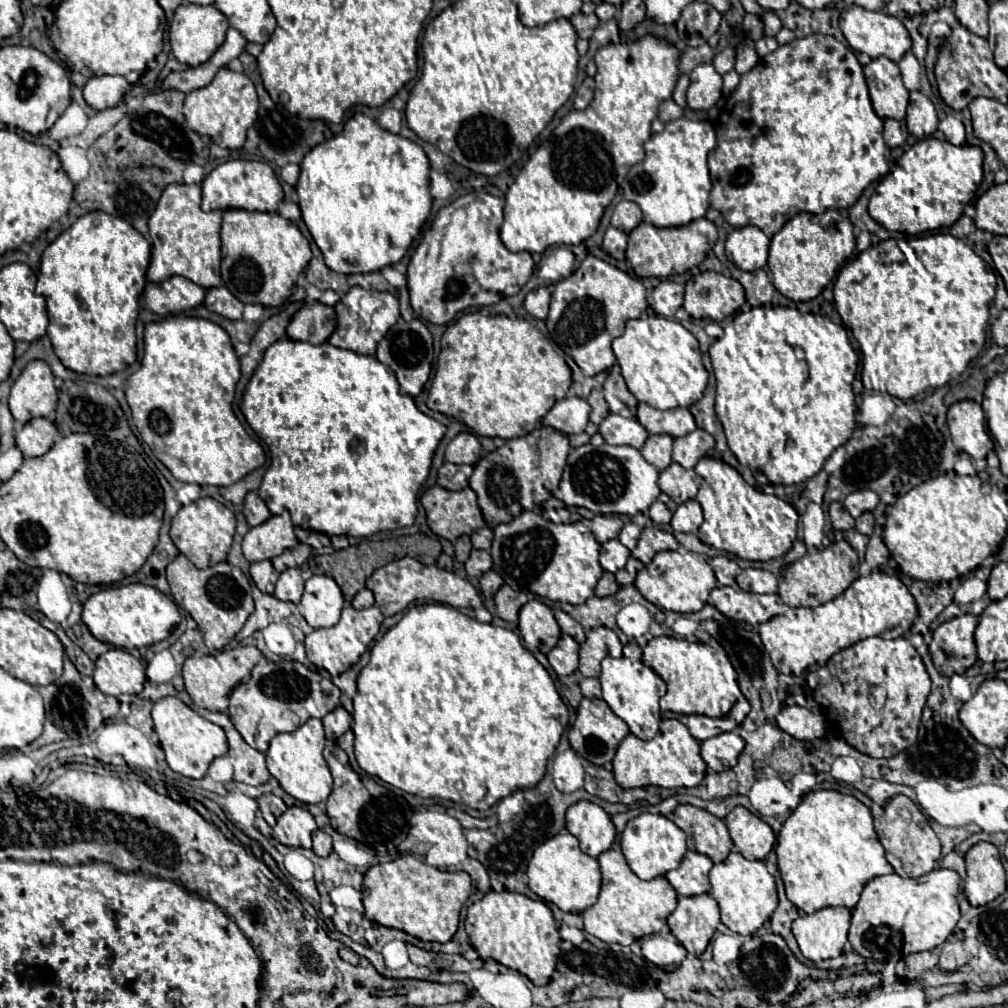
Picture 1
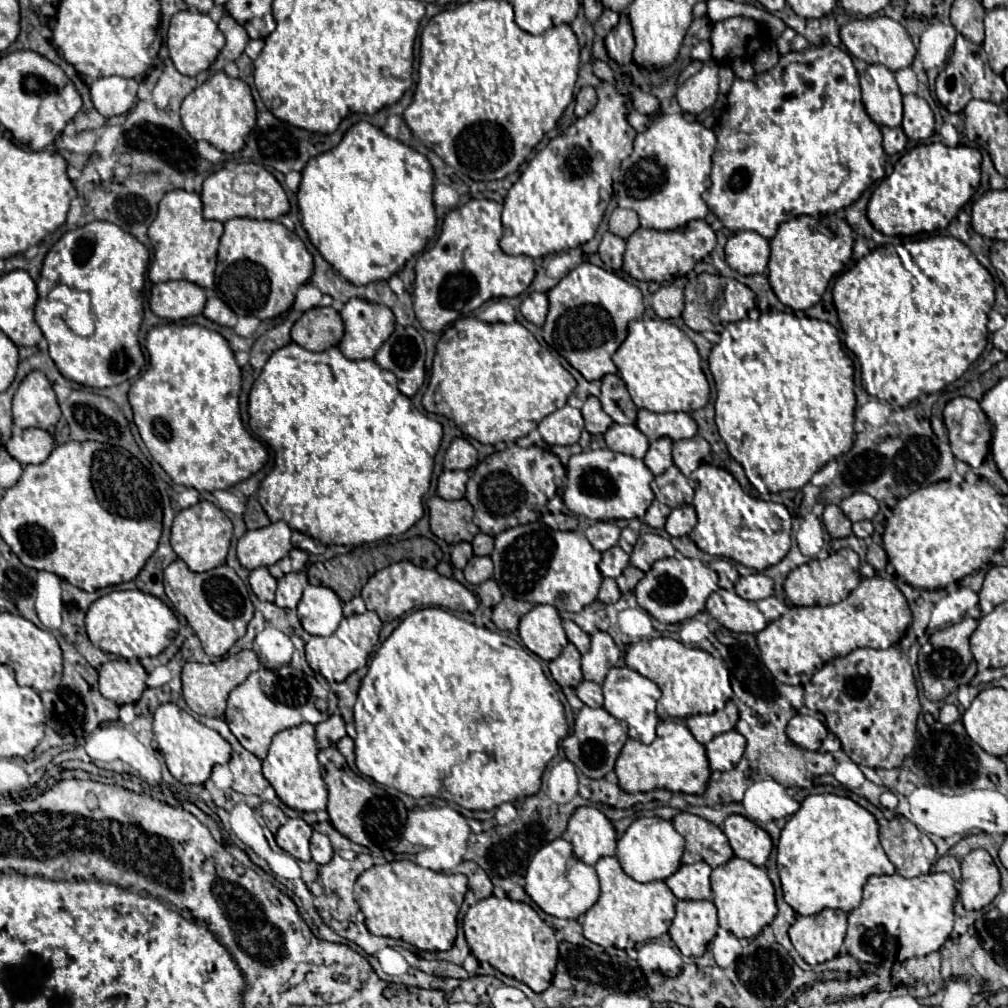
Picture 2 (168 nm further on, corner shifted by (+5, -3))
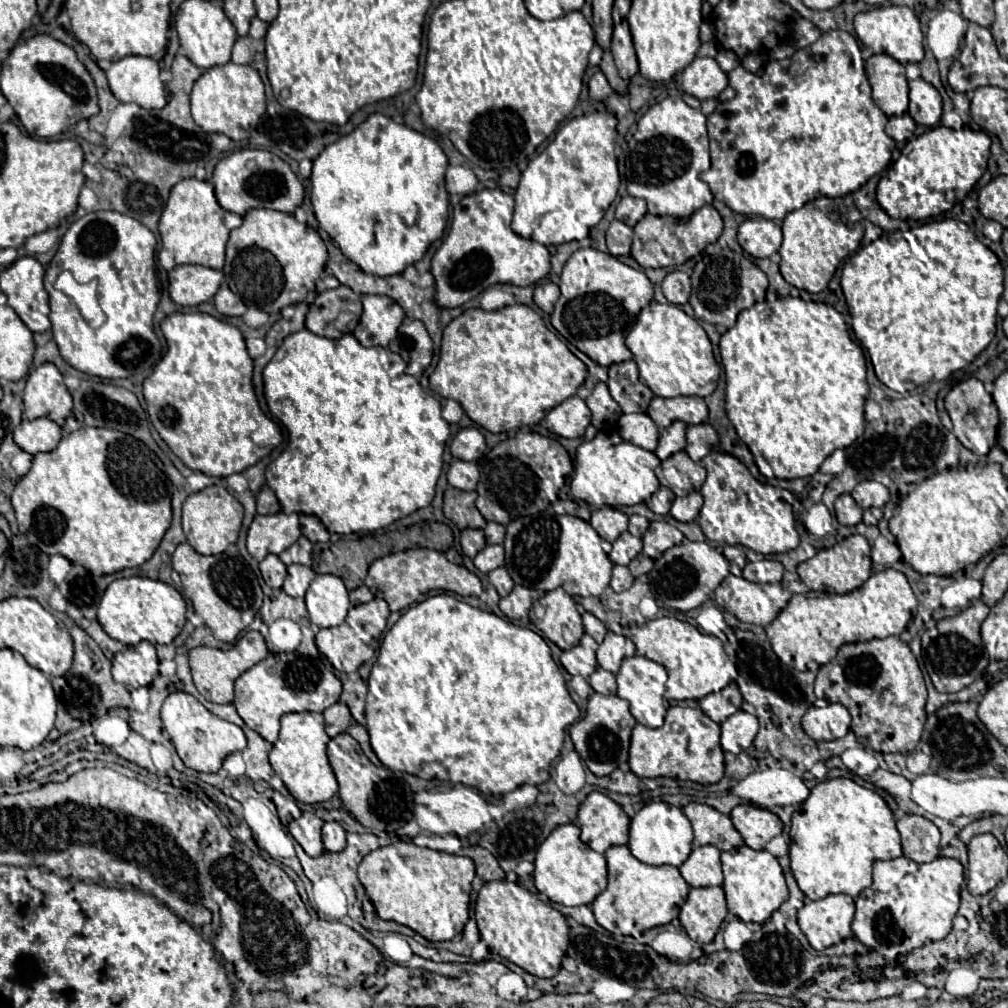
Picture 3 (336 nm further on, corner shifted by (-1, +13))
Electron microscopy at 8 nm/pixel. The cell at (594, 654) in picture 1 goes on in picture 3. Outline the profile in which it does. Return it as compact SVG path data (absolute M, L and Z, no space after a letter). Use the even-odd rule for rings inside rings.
M609 630L603 644L597 650L599 666L615 674L619 670L623 658L625 658L625 638L621 634L615 634L613 630Z

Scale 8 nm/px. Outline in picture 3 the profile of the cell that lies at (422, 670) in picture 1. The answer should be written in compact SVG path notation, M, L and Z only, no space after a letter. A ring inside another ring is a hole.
M437 594L437 596L429 596L427 600L411 606L397 620L397 624L385 634L381 648L379 648L377 662L369 676L365 718L367 718L369 736L371 736L371 746L377 754L377 758L381 760L381 764L387 766L389 770L409 772L409 774L425 778L425 780L437 778L437 780L449 780L453 784L465 784L465 786L479 790L485 796L503 796L523 784L539 786L539 784L547 782L551 762L561 752L565 730L579 718L579 708L571 700L569 690L565 686L565 678L563 678L559 666L555 664L555 660L551 658L551 650L549 650L547 642L539 634L535 634L529 628L515 626L509 620L495 616L493 612L485 612L485 610L473 608L465 602L459 602L457 598L453 598L449 594Z

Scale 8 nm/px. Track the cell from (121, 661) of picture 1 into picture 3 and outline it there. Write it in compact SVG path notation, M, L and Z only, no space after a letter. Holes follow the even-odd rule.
M141 642L113 658L113 678L129 690L149 686L159 674L159 660L151 642Z

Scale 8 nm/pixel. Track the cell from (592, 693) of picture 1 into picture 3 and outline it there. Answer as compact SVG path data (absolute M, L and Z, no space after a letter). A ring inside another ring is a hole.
M597 668L595 674L591 674L589 684L591 684L593 690L599 692L599 694L615 694L615 692L617 692L615 674L611 674L611 672L603 670L603 668Z

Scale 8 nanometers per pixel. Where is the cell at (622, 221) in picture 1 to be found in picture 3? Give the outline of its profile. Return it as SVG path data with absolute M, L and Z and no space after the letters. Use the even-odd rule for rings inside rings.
M623 196L621 202L619 202L619 206L617 206L615 218L633 228L645 214L647 214L647 204L645 204L645 200L633 198L633 196Z

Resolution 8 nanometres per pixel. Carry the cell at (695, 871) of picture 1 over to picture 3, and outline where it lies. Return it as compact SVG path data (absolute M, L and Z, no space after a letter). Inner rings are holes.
M701 846L691 852L691 856L679 866L681 876L693 888L719 886L723 882L719 850L715 846Z

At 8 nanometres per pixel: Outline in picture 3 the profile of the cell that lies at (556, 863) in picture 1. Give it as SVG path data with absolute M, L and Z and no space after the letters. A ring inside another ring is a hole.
M565 824L555 828L547 840L539 846L535 858L533 880L541 894L545 894L551 902L563 906L581 906L591 904L605 888L607 888L607 864L605 856L591 850L579 838L581 830L575 824Z

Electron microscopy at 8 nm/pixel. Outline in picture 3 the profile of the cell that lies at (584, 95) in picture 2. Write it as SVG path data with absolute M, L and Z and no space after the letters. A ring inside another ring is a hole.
M597 70L597 72L591 76L591 80L589 80L589 98L591 98L593 102L601 102L601 100L605 100L605 98L611 96L611 94L613 94L613 88L609 86L605 74L603 74L601 70Z

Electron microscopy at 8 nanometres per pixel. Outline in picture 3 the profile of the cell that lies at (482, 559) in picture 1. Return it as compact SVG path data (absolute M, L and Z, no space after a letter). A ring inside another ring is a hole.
M485 546L483 552L479 552L473 560L473 564L477 566L479 572L491 572L499 566L505 564L505 554L503 554L503 546Z

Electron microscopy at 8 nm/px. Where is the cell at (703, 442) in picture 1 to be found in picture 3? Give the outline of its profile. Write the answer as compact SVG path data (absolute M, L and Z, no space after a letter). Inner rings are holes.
M697 424L687 428L687 448L685 452L691 460L699 462L703 456L711 452L711 448L719 442L719 436L711 424Z

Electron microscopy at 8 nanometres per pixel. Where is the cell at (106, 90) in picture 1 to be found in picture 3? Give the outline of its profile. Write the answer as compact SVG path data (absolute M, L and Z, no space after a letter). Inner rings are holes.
M125 56L111 64L107 80L119 102L133 102L145 110L161 110L169 102L159 62L147 56Z

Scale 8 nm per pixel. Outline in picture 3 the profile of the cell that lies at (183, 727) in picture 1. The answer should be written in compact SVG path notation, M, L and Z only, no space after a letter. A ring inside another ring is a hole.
M173 692L167 696L161 708L161 720L183 764L197 772L217 772L229 754L241 752L247 746L247 738L239 726L217 718L195 696L185 692Z

